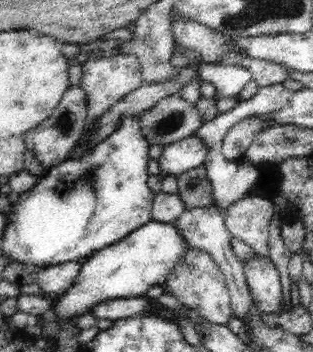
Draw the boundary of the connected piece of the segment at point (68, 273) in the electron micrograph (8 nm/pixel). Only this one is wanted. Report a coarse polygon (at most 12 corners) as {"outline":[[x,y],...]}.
{"outline":[[82,261],[43,267],[36,283],[63,295],[79,275]]}

